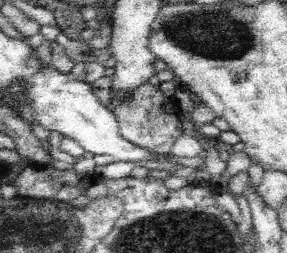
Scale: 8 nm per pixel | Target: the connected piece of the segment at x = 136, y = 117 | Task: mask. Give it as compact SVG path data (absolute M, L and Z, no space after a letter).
M144 83L118 99L117 106L111 109L119 123L119 133L122 137L155 154L169 154L176 139L183 134L181 108L175 98L166 97L158 86Z

